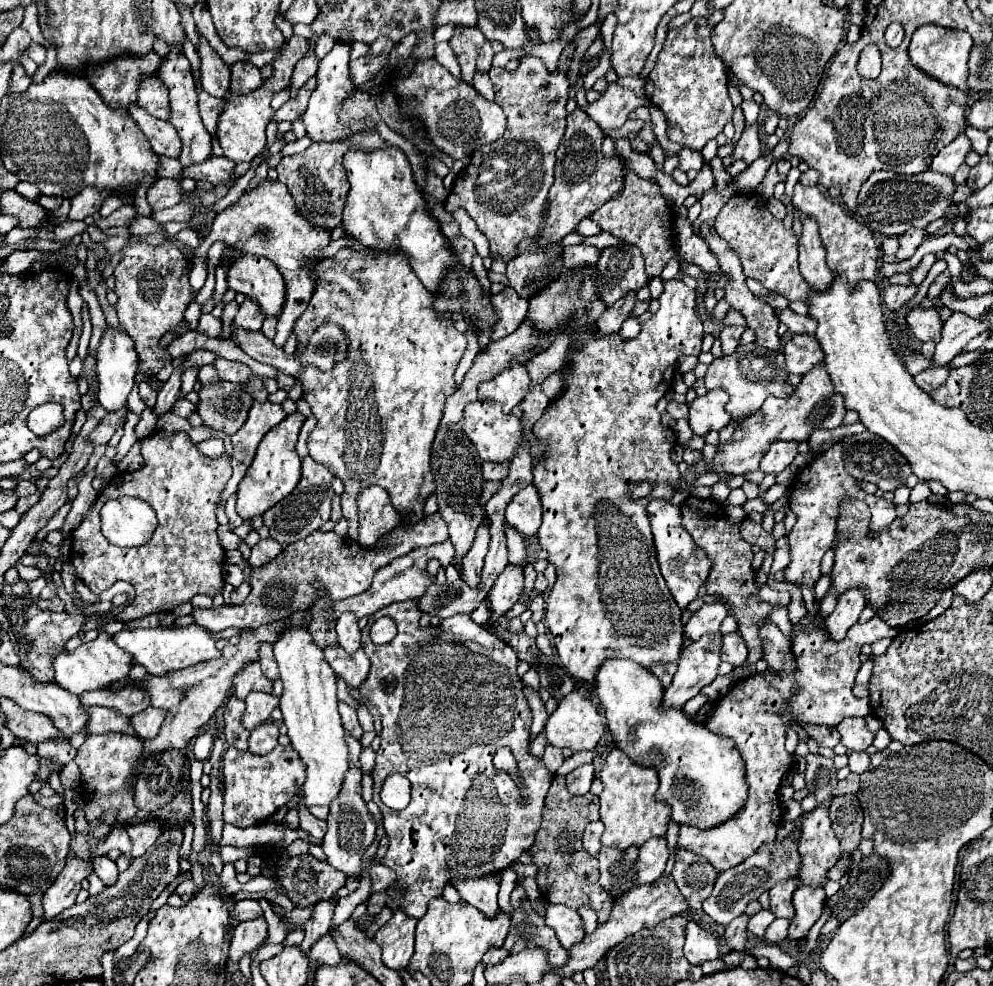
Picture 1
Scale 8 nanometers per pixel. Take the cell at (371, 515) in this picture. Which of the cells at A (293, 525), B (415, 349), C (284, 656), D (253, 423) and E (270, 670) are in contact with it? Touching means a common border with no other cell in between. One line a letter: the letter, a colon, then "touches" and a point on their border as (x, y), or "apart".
A: apart
B: touches (391, 504)
C: apart
D: apart
E: apart

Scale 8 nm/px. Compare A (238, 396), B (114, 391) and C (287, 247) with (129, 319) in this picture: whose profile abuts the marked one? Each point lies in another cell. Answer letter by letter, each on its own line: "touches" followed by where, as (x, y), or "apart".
A: apart
B: touches (134, 349)
C: touches (188, 279)

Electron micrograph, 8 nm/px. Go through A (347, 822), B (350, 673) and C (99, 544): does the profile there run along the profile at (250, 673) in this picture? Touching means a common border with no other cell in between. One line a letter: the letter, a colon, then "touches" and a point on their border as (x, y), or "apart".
A: apart
B: apart
C: apart

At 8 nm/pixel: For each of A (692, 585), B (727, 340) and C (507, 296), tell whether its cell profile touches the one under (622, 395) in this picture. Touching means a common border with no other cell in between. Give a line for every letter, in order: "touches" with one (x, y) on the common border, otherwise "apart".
A: touches (655, 551)
B: apart
C: touches (527, 310)

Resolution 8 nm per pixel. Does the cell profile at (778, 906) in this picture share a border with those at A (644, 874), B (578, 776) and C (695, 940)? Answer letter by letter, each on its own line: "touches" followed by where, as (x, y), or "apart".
A: apart
B: apart
C: apart

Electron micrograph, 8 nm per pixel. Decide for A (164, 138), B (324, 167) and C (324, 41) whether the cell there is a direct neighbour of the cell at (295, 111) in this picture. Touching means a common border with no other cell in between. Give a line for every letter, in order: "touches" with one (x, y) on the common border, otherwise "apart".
A: apart
B: apart
C: apart

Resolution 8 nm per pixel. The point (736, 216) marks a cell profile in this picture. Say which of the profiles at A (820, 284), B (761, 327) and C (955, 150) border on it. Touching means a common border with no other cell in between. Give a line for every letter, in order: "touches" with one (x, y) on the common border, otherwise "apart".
A: touches (798, 266)
B: touches (731, 248)
C: apart

